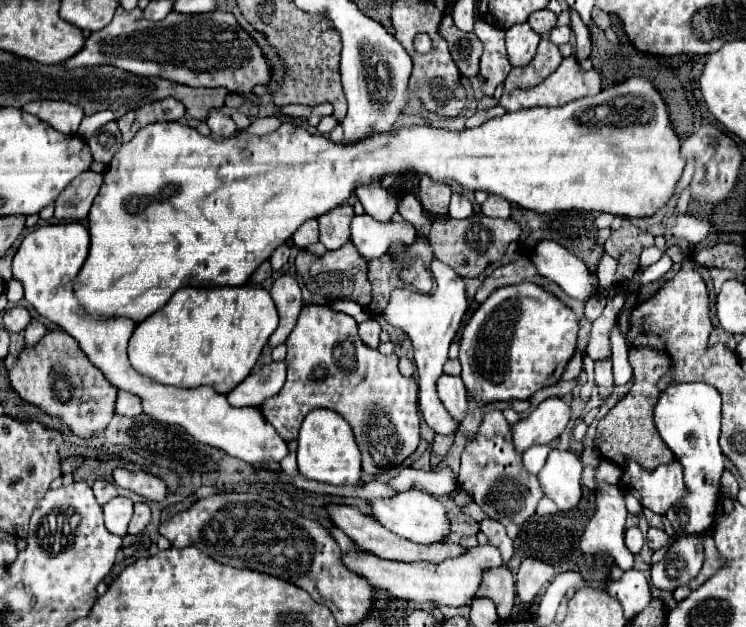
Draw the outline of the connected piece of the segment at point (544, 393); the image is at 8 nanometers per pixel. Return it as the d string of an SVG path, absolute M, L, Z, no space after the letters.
M559 380L555 386L549 386L549 388L543 388L543 390L539 390L539 392L535 392L533 394L533 398L529 400L531 402L531 406L535 408L537 404L541 404L543 400L547 400L547 398L563 398L563 396L567 396L567 394L571 394L573 390L575 390L575 386L579 384L579 380L571 380L571 382L565 382L565 380Z

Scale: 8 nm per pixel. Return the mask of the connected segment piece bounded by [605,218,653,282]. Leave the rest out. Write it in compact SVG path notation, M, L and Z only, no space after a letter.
M627 218L623 220L623 226L619 230L613 230L613 234L605 242L605 252L619 262L615 276L617 282L625 282L637 272L639 254L647 246L653 246L653 236L631 224Z

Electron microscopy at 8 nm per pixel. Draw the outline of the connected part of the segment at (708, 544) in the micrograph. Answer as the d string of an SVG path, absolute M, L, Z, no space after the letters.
M707 536L705 538L705 564L703 564L703 570L699 572L699 576L687 584L690 590L695 590L697 586L701 586L715 570L719 568L719 558L717 558L717 550L715 550L715 544L713 544L713 538Z

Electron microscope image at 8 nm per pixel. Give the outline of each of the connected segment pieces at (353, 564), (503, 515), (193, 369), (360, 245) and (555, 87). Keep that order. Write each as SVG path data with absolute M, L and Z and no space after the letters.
M475 546L467 554L461 554L457 558L447 558L439 564L431 562L393 562L393 560L383 560L377 558L375 554L343 554L343 562L349 570L361 574L363 578L369 580L371 586L379 586L389 590L393 598L425 604L425 602L435 602L435 604L445 604L453 608L469 606L479 590L479 582L483 578L483 570L502 566L501 554L495 546Z
M499 410L485 412L475 438L465 446L461 454L461 470L457 480L459 486L473 496L481 510L501 524L523 524L529 516L535 514L535 506L543 498L537 476L523 468L521 456L511 444L509 422Z
M261 286L181 288L155 316L137 324L129 340L129 360L139 374L159 384L211 386L219 394L229 394L249 376L277 322L271 294Z
M355 216L351 222L351 242L359 250L365 260L375 260L383 256L391 242L405 242L413 244L417 240L417 232L411 224L381 224L375 222L371 216Z
M569 56L569 58L563 58L559 68L553 74L549 74L539 86L525 88L525 90L503 92L501 98L499 98L499 104L505 110L521 110L521 108L535 108L535 106L563 106L563 104L569 104L569 102L579 100L579 98L595 96L599 92L601 92L601 76L595 70L581 72L579 62L575 60L575 56Z

